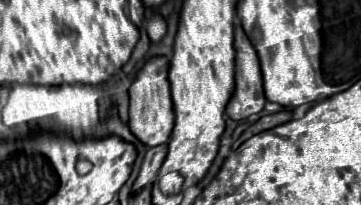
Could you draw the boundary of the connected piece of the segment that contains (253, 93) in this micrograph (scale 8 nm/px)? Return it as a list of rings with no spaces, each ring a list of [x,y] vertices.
[[[235,26],[235,90],[227,102],[227,116],[233,120],[245,120],[251,114],[259,114],[267,102],[263,92],[263,78],[259,58],[245,36],[241,26]]]

